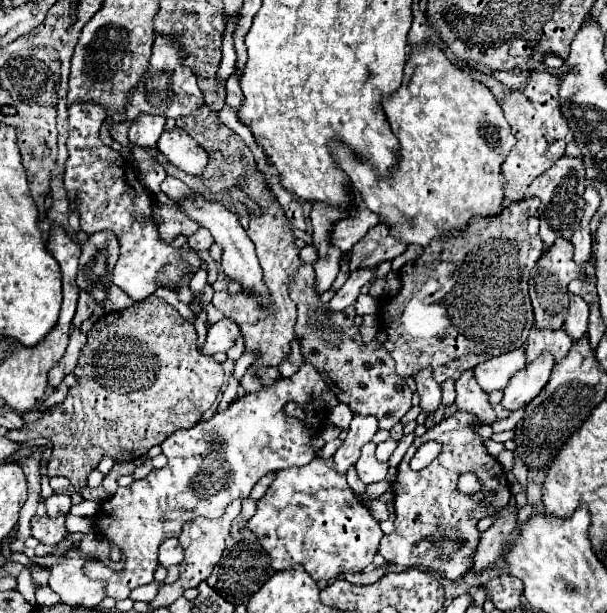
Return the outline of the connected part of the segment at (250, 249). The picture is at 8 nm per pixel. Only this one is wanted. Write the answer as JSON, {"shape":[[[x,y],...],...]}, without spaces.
{"shape":[[[195,195],[193,201],[183,201],[181,203],[181,211],[185,215],[189,215],[191,219],[195,219],[201,227],[207,227],[215,239],[215,243],[223,249],[223,257],[221,257],[221,269],[223,273],[237,281],[245,291],[255,291],[263,303],[267,303],[267,289],[263,287],[263,273],[261,273],[261,267],[259,267],[259,261],[257,261],[257,255],[255,255],[255,245],[251,243],[247,231],[241,227],[237,215],[233,215],[231,211],[227,211],[223,205],[217,205],[217,203],[211,203],[211,201],[205,201],[203,197]]]}

